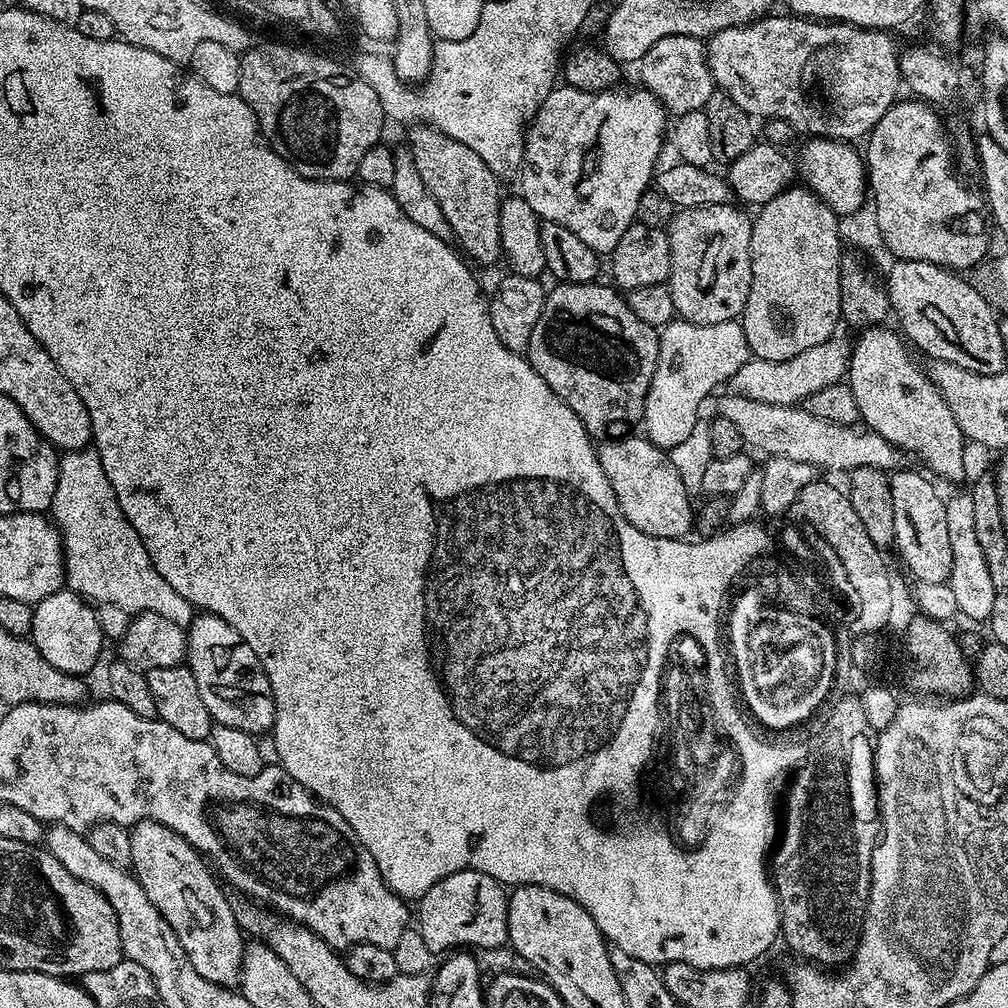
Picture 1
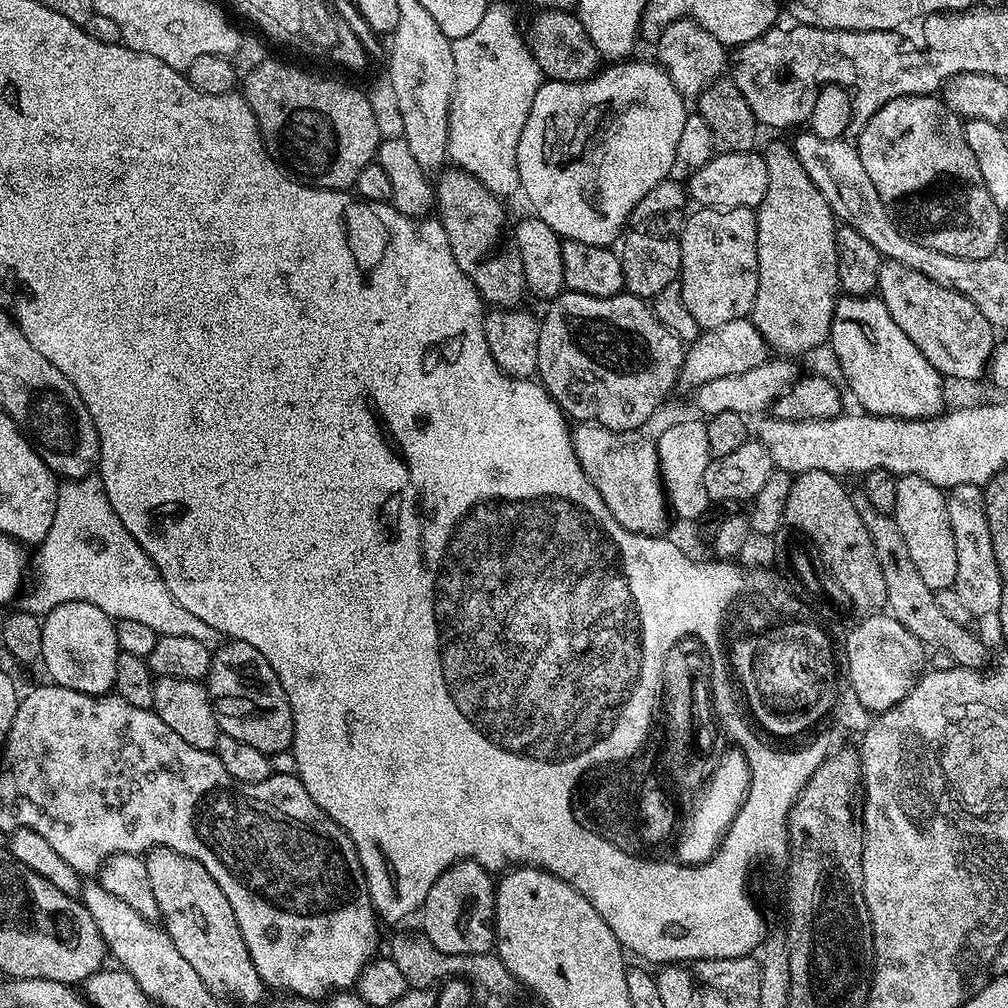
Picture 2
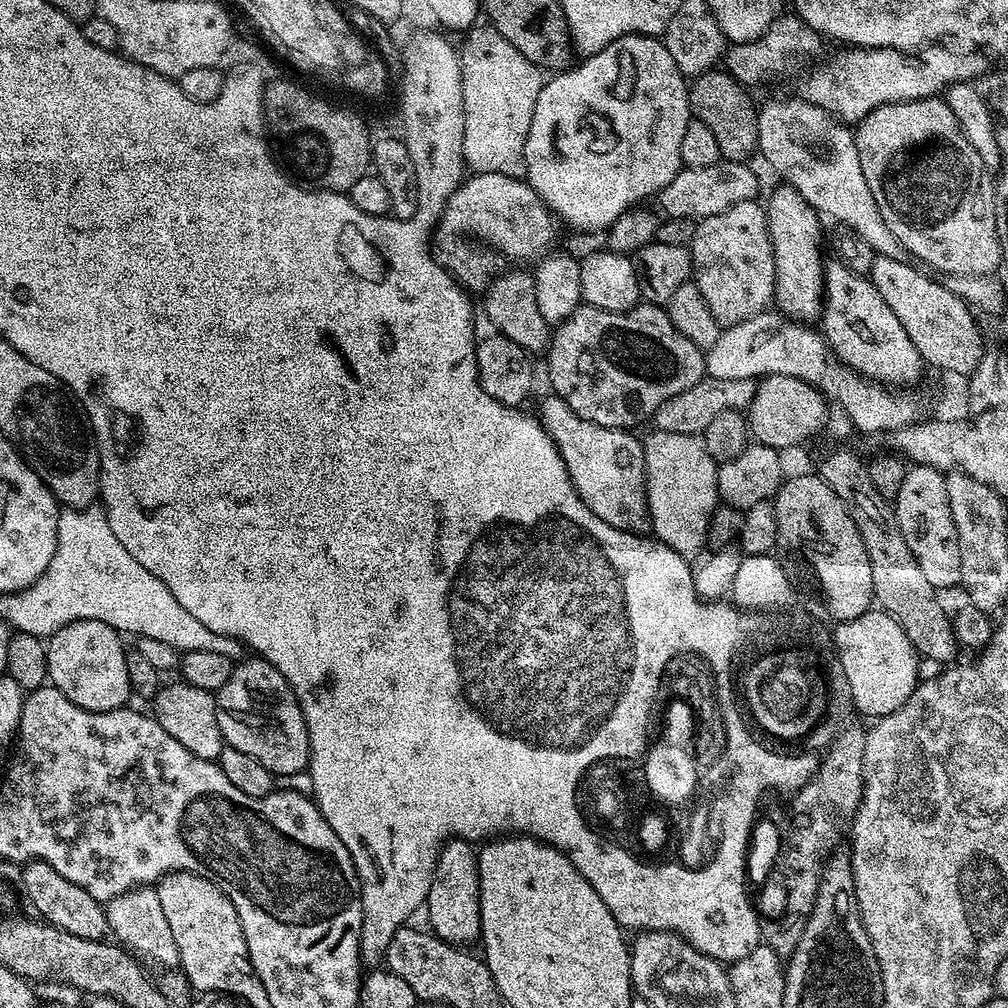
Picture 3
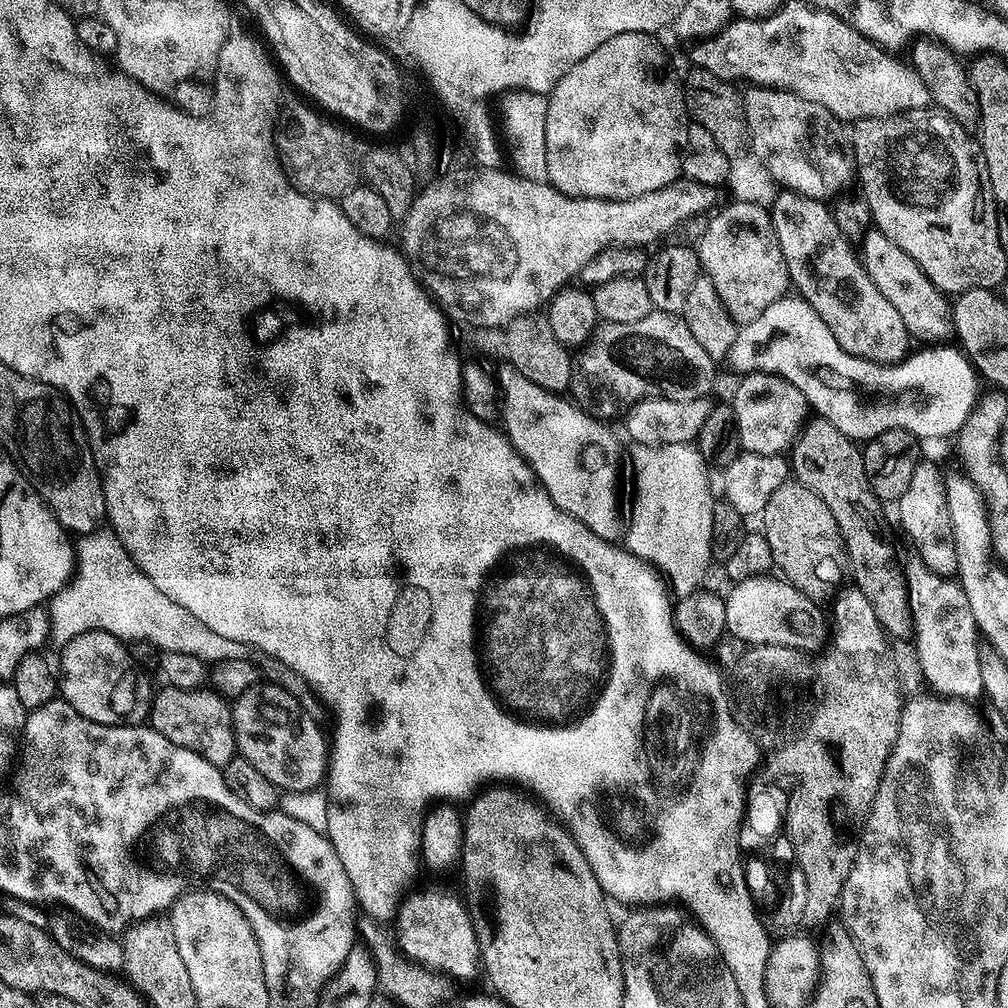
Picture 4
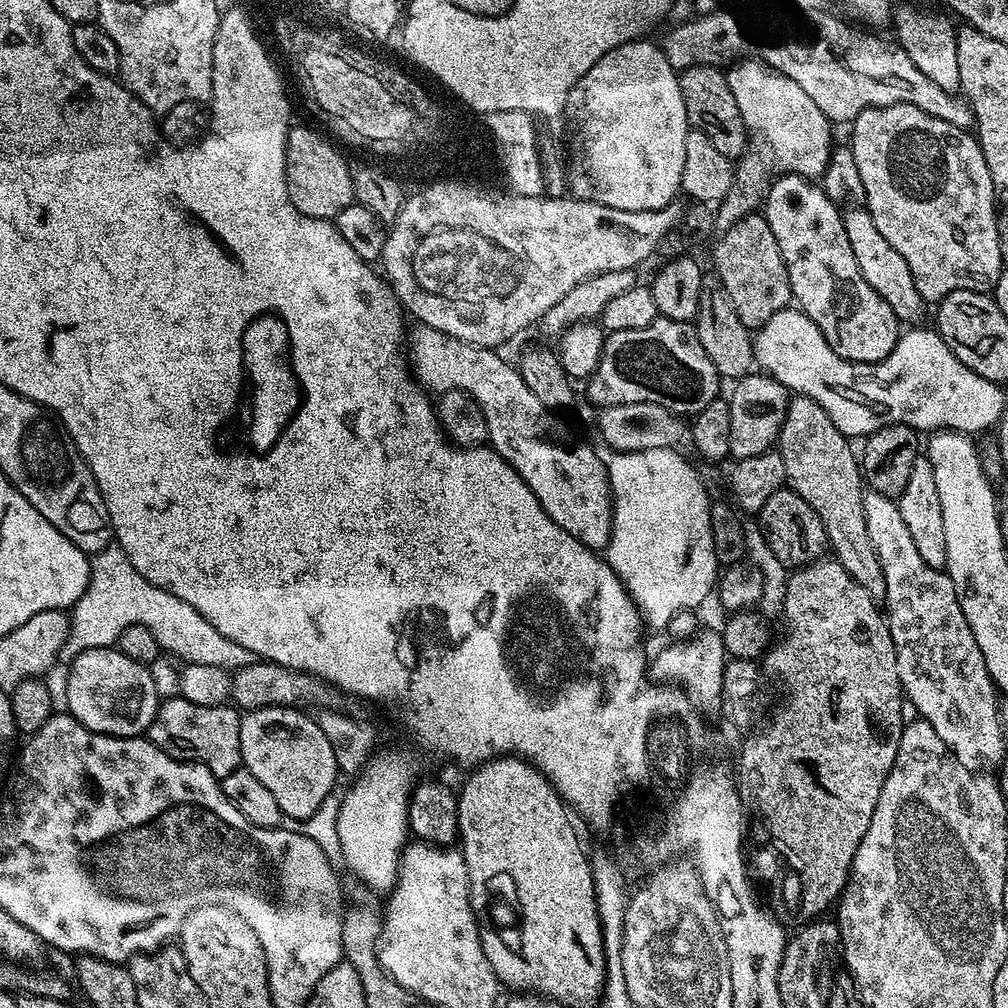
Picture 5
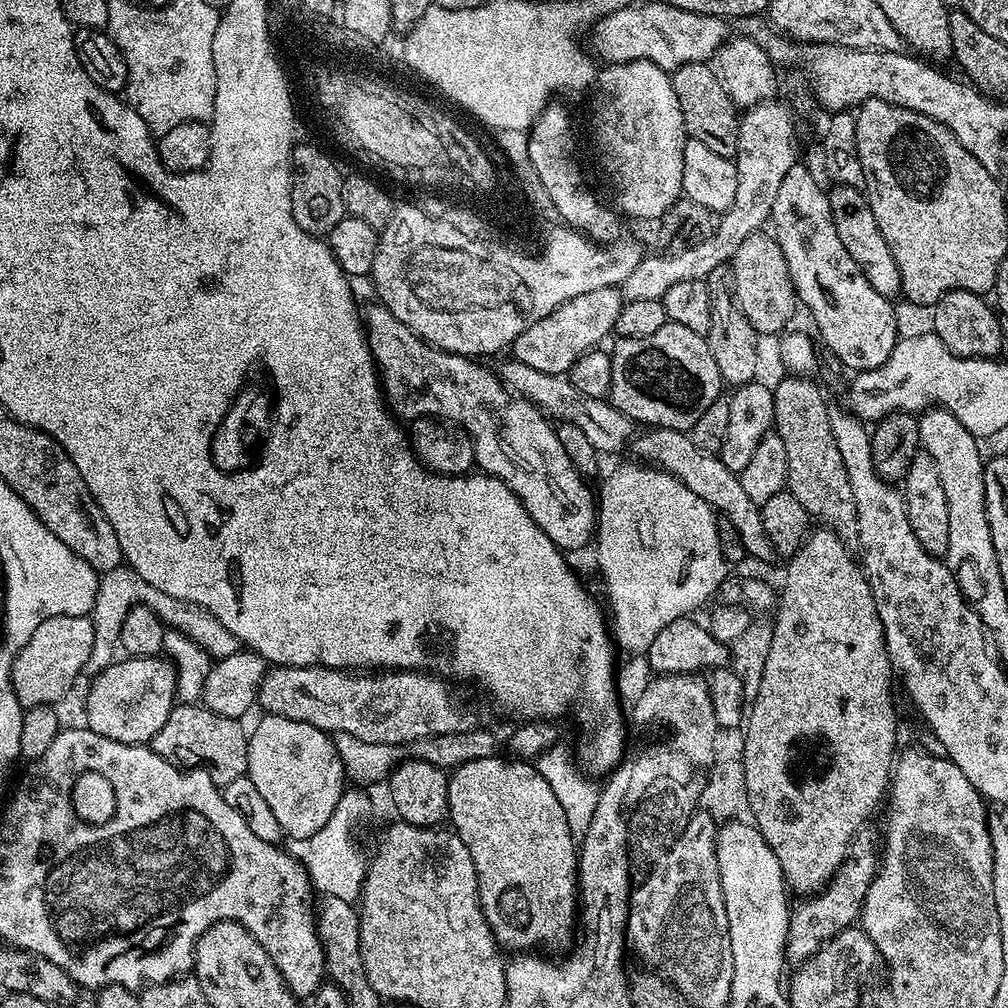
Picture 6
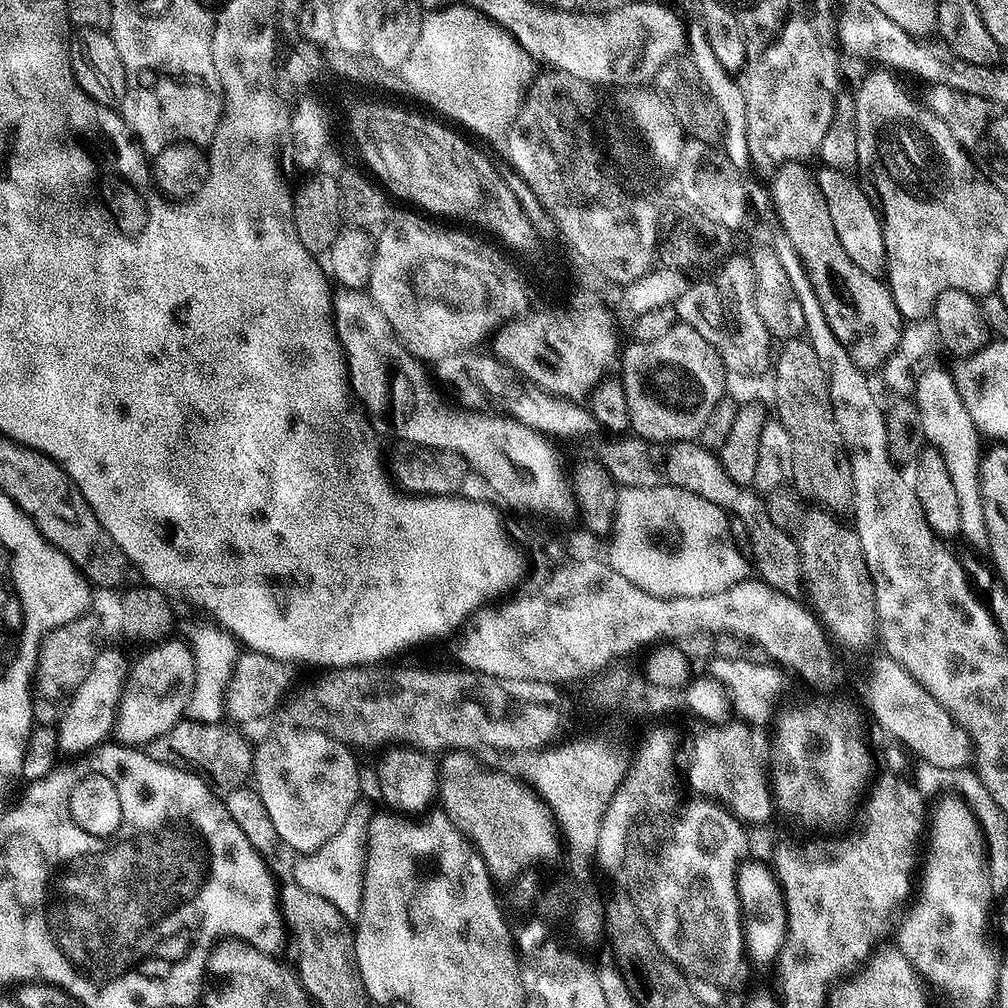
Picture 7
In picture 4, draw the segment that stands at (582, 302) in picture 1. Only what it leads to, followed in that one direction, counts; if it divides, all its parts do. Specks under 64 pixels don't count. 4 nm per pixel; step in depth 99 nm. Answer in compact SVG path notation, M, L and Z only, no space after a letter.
M653 310L638 322L597 323L592 336L575 353L570 396L574 403L596 417L611 421L616 404L631 406L640 400L689 400L711 393L717 361L702 350L679 315Z

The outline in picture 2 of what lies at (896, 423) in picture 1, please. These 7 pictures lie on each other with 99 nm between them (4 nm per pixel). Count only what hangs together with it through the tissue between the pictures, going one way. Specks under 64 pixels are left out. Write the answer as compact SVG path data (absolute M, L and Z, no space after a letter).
M841 295L833 312L833 322L830 326L830 347L836 355L836 364L842 375L848 379L848 388L852 396L861 404L863 411L869 416L898 416L902 420L931 420L945 411L944 384L945 377L940 371L906 338L902 326L890 318L890 310L880 301L879 295L850 296Z

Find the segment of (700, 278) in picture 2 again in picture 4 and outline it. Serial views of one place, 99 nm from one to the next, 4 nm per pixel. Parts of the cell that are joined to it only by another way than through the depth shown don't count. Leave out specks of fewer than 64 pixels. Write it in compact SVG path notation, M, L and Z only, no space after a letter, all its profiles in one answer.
M750 202L731 203L707 221L698 243L698 255L703 275L714 286L718 298L722 298L722 306L726 306L737 325L743 326L782 299L789 291L790 281L771 211Z

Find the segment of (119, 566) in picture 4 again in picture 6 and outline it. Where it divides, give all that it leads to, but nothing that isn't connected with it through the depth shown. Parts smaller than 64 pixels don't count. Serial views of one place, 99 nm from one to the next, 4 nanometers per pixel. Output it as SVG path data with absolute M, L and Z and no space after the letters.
M121 566L110 570L99 577L99 582L96 601L90 613L94 626L94 646L90 650L88 662L93 669L107 668L113 663L112 651L117 651L120 643L122 622L128 612L141 606L150 609L153 616L162 621L171 631L181 632L190 637L213 661L225 660L230 658L230 654L241 651L240 641L234 634L230 634L230 630L226 630L226 626L222 626L222 622L218 622L218 618L214 618L214 614L210 614L199 604L188 604L185 600L170 598L170 594L162 594L162 590L150 586L132 568Z

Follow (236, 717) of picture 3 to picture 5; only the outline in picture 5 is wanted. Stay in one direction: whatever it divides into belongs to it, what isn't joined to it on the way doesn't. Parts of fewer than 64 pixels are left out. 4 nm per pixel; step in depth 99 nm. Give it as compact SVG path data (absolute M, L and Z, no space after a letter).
M270 705L268 708L254 708L245 711L240 718L240 737L242 738L242 754L240 755L243 767L250 770L250 774L254 774L254 778L258 778L258 782L262 782L262 786L266 786L266 790L270 790L270 794L274 794L278 806L284 812L285 817L292 816L297 822L303 822L308 819L310 814L314 814L318 810L318 806L322 806L322 802L326 798L326 794L330 794L337 787L336 776L338 777L338 769L334 750L331 749L330 742L326 740L325 734L316 725L315 719L311 715L307 716L307 711L299 708L283 708L278 705Z

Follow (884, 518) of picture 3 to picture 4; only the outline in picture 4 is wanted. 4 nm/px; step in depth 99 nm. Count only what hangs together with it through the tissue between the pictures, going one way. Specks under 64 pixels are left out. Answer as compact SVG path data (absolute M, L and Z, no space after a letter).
M812 418L800 430L790 449L790 472L796 481L818 494L826 506L830 506L830 514L834 514L834 522L838 522L838 530L844 539L846 564L850 569L850 576L856 579L855 587L870 602L874 614L878 618L880 627L889 637L904 640L913 635L912 610L908 605L908 581L902 564L896 561L896 548L890 541L884 540L888 536L888 524L884 521L885 505L876 497L874 490L870 490L870 482L866 482L864 469L864 454L861 445L851 440L838 426L819 418Z

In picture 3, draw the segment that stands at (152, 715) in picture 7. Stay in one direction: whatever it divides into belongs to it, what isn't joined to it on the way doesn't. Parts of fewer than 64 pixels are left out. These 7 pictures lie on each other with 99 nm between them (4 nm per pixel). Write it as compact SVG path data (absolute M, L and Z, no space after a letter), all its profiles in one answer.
M79 620L62 626L62 630L46 640L51 687L87 712L109 712L125 707L134 693L126 668L126 645L120 640L123 640L121 633L106 626L106 622Z

